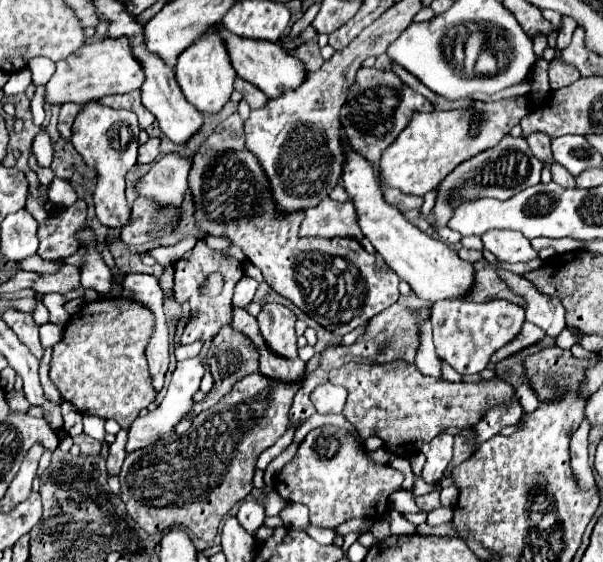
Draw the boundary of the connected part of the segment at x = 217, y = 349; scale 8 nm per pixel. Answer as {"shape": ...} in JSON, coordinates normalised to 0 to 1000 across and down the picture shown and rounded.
{"shape":[[[370,580],[363,587],[363,594],[353,601],[350,616],[347,616],[343,651],[347,651],[347,662],[353,665],[357,683],[353,683],[350,698],[340,705],[340,712],[323,722],[323,737],[337,733],[337,730],[347,730],[350,722],[357,722],[360,712],[370,708],[390,687],[390,680],[403,676],[406,669],[413,669],[420,662],[430,662],[430,630],[426,630],[420,609],[410,598],[403,598],[403,594],[390,591],[390,587],[380,587],[380,580]]]}

